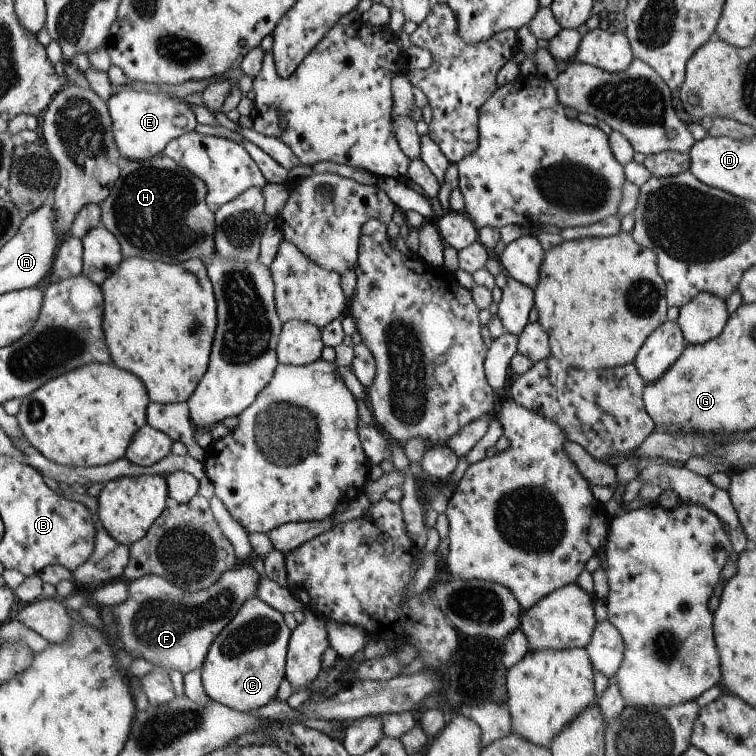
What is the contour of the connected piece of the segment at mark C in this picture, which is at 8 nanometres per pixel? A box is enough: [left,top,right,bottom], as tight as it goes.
[200,597,290,713]

